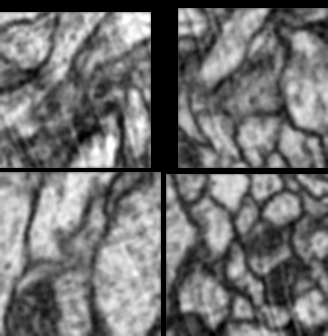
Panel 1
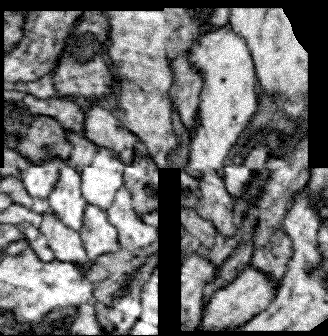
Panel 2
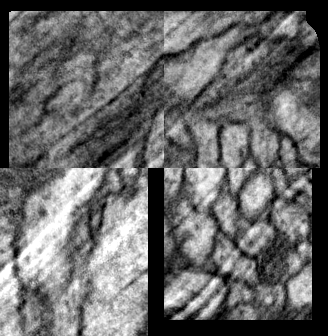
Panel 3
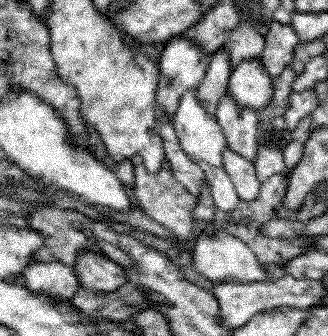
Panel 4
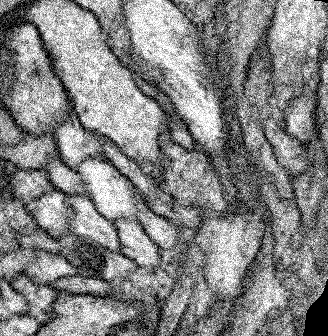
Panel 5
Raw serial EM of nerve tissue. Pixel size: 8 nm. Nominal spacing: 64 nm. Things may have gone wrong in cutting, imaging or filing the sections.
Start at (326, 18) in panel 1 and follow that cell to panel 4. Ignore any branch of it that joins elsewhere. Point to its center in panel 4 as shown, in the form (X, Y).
(309, 266)

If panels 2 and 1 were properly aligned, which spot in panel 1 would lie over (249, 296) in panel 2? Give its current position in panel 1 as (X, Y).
(139, 17)

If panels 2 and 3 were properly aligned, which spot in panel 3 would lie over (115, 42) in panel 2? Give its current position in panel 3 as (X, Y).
(133, 328)

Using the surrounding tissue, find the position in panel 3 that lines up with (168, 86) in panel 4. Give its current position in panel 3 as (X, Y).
(184, 231)

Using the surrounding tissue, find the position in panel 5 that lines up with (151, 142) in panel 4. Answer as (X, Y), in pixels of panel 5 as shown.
(138, 149)

